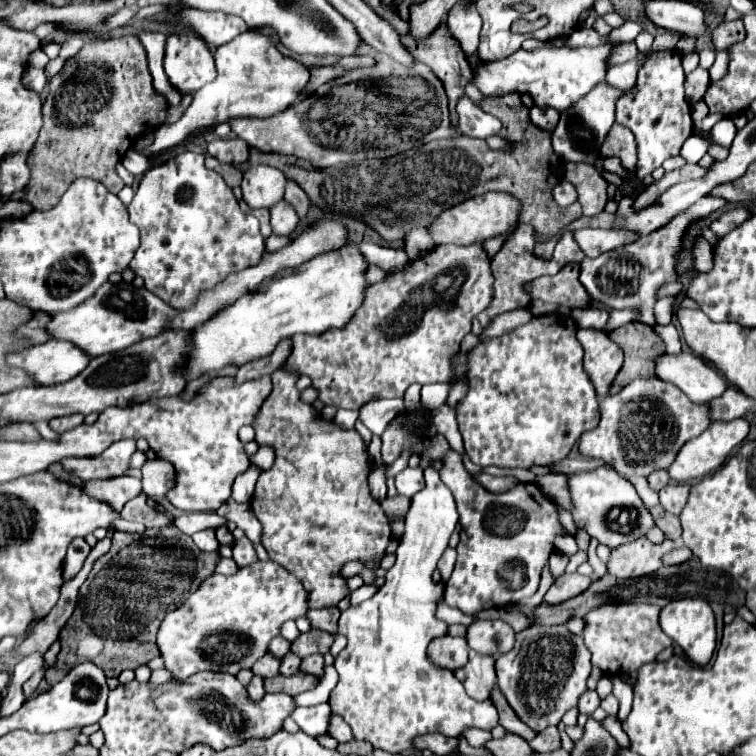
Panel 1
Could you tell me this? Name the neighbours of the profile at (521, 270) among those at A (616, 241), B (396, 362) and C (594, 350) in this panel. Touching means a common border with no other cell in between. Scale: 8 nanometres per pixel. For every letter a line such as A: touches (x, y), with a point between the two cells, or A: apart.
A: touches (578, 244)
B: touches (491, 296)
C: apart

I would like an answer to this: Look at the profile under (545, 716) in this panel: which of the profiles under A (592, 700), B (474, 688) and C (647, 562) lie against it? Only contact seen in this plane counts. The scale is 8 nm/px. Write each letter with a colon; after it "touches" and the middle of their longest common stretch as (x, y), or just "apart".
A: touches (578, 697)
B: touches (495, 672)
C: apart

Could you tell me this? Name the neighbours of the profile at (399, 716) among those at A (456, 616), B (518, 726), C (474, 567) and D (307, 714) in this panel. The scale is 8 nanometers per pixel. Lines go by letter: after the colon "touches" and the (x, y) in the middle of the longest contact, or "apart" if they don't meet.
A: touches (440, 617)
B: touches (496, 709)
C: touches (452, 496)
D: touches (330, 708)

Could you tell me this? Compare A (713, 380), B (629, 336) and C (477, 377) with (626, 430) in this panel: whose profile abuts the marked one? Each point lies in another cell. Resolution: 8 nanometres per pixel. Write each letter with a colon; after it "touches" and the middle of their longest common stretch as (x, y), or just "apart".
A: touches (681, 391)
B: touches (647, 378)
C: touches (595, 426)

